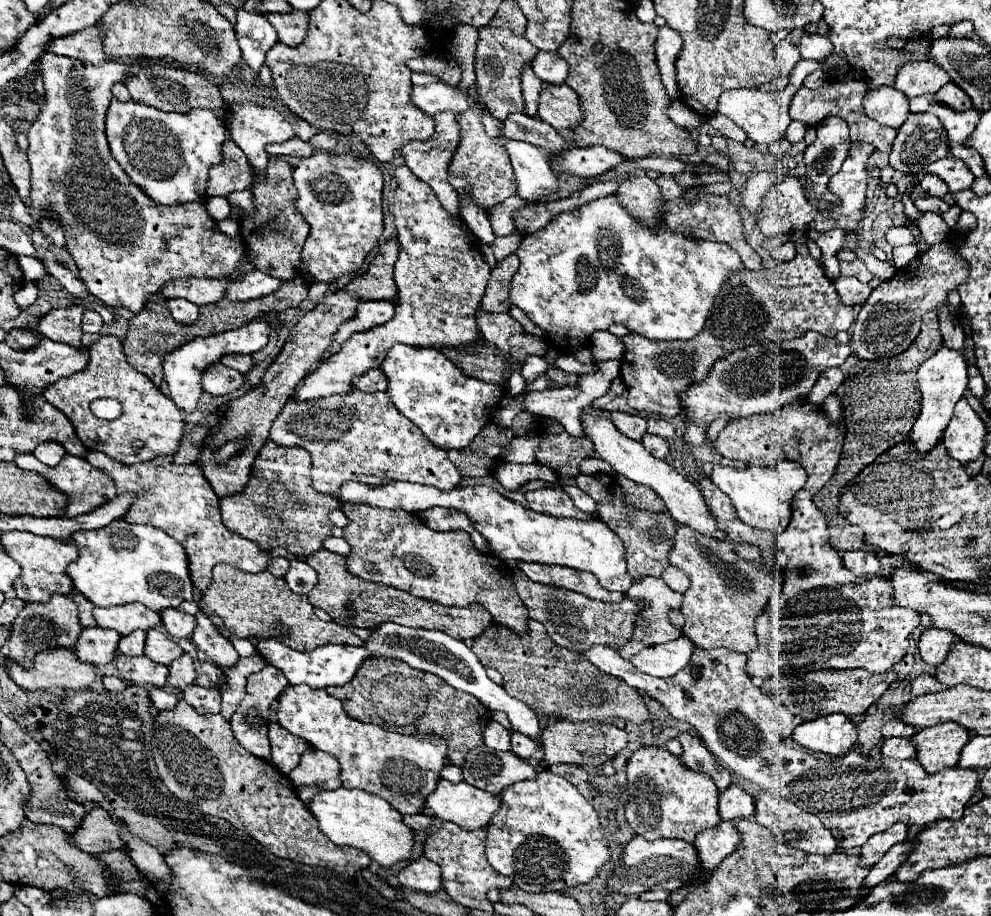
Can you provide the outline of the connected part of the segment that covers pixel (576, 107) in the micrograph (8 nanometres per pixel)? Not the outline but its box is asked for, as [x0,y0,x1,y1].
[539,84,583,132]

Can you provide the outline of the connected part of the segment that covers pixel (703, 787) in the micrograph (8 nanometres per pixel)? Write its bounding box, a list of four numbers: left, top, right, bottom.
[625,748,719,842]

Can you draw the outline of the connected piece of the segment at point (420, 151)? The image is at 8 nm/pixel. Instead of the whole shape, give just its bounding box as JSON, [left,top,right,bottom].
[401,112,459,218]

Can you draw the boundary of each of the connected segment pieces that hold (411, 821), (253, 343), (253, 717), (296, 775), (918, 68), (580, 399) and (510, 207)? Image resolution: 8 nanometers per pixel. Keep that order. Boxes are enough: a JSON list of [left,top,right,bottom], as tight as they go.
[[403,814,433,830],[163,316,269,414],[231,666,289,760],[289,748,341,790],[895,60,949,98],[523,360,619,436],[489,196,529,236]]

